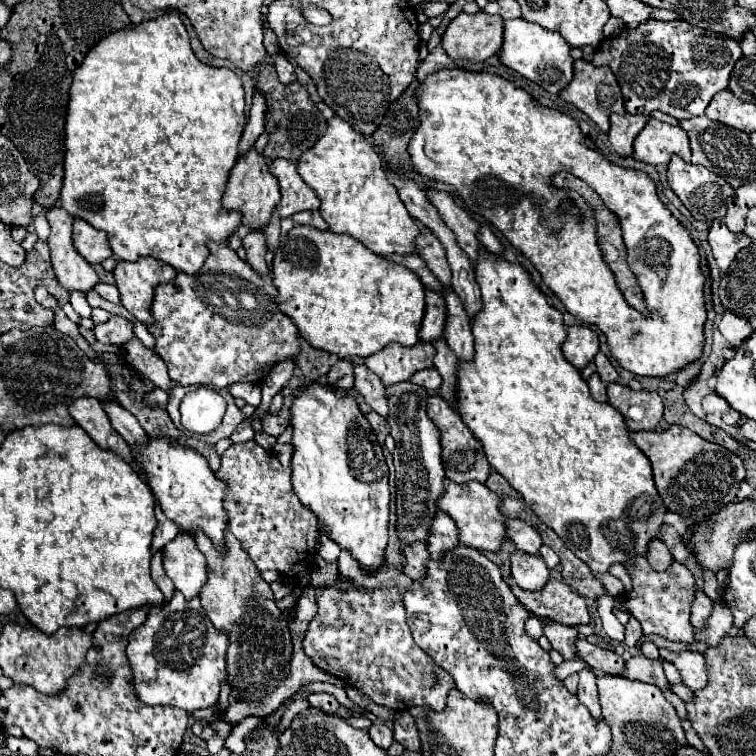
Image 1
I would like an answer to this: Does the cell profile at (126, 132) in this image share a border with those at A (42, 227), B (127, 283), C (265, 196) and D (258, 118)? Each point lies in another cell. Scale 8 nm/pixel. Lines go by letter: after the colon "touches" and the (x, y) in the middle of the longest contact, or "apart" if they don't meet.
A: apart
B: touches (151, 256)
C: touches (224, 193)
D: touches (240, 137)

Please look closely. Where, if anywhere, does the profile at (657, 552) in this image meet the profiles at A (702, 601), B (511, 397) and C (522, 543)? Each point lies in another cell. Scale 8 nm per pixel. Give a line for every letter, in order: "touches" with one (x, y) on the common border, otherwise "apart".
A: apart
B: touches (648, 545)
C: apart

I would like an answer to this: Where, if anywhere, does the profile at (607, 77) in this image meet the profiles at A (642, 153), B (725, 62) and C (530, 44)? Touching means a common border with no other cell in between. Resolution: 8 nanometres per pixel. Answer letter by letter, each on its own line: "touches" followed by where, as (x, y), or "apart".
A: apart
B: touches (615, 79)
C: touches (571, 80)

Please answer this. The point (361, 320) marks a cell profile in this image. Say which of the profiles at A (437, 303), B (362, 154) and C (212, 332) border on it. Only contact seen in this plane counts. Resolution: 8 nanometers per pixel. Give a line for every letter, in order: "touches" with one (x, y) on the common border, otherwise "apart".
A: touches (423, 315)
B: touches (360, 242)
C: touches (281, 309)

